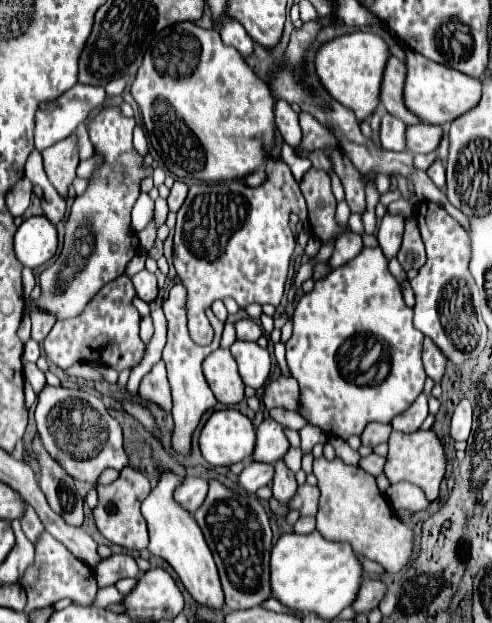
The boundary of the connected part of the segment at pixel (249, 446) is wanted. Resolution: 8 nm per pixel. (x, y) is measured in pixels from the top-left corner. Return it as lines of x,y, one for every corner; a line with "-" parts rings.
235,408
215,410
199,436
203,458
213,466
243,462
255,452
255,426

